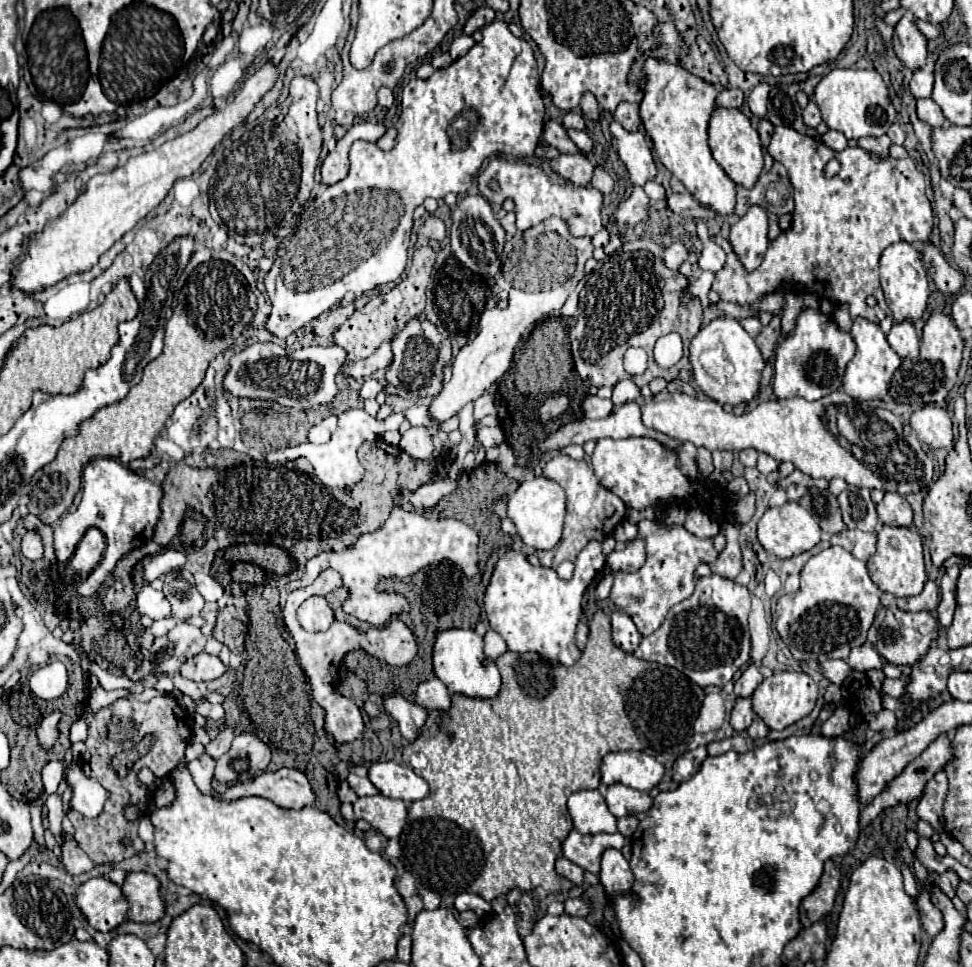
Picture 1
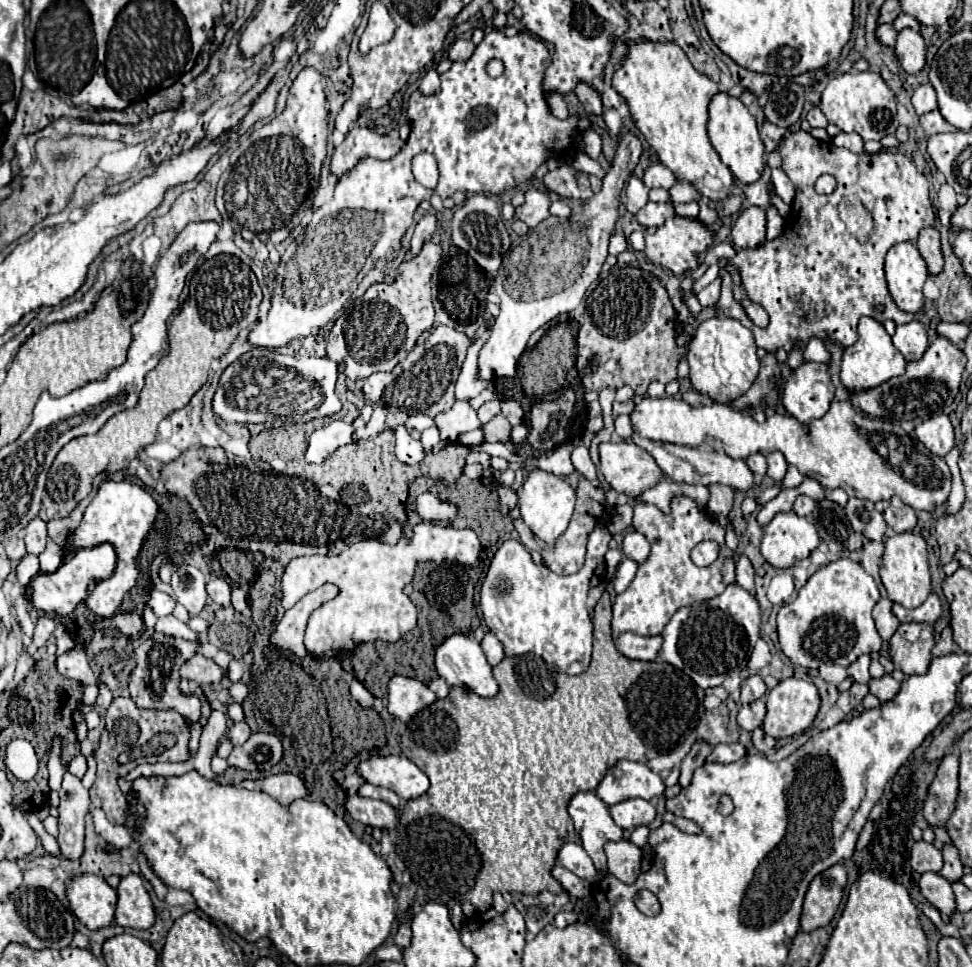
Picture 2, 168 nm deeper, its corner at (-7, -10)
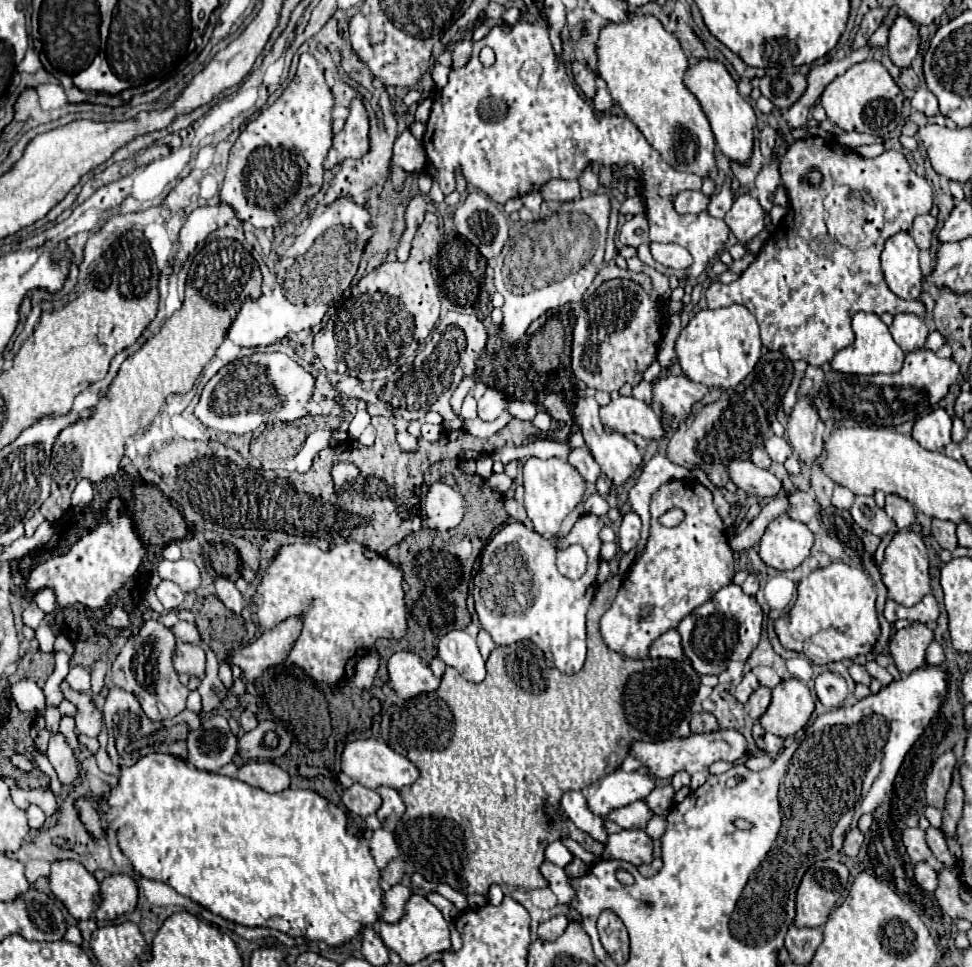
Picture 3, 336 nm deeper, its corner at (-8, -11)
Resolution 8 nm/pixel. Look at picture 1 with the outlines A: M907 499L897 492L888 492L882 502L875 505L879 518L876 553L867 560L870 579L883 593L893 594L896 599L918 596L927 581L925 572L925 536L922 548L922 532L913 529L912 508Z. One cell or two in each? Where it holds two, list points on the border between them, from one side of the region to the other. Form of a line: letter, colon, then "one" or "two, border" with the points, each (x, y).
A: two, border (880, 525), (896, 526), (912, 527)

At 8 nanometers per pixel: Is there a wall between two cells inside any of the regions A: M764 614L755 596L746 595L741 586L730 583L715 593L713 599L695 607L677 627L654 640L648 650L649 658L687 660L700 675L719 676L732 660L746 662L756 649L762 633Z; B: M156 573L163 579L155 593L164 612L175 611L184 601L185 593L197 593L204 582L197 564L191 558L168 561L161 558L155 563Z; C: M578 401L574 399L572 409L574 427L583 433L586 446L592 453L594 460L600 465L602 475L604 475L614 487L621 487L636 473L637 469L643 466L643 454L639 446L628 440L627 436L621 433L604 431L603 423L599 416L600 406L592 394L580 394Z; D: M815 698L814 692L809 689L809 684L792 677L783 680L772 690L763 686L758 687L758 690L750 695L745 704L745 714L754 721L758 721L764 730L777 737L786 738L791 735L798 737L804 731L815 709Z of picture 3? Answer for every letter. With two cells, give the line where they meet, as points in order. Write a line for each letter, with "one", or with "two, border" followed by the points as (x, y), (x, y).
A: two, border (676, 628), (681, 644), (685, 659)
B: two, border (163, 580), (168, 579), (172, 581), (184, 593)
C: one
D: two, border (771, 690), (769, 705), (759, 717), (759, 720)

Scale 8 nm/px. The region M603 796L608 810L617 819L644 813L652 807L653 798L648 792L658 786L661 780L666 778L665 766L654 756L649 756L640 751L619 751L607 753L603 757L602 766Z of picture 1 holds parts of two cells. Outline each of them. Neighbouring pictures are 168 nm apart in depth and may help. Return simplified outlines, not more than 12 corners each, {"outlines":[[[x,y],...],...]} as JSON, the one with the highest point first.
{"outlines":[[[640,751],[603,757],[602,787],[649,792],[665,766]],[[625,784],[603,788],[608,810],[617,819],[652,807],[648,792]]]}

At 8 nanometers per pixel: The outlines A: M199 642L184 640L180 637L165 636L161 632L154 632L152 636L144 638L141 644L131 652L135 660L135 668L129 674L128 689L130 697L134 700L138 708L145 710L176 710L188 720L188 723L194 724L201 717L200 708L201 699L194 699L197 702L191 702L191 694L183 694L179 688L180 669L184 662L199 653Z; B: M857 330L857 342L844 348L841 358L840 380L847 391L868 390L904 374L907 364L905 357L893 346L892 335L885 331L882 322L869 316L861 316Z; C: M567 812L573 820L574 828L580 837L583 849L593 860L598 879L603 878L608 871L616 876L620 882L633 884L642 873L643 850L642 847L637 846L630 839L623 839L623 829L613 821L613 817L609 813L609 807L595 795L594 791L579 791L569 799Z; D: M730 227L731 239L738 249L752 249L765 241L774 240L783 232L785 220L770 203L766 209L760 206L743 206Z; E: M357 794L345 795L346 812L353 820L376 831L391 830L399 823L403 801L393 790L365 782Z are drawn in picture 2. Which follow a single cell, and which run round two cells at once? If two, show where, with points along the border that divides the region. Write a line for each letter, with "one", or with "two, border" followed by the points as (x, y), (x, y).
A: one
B: one
C: two, border (622, 839), (609, 840), (604, 844), (605, 865), (608, 870)
D: two, border (766, 209), (765, 225), (766, 240)
E: two, border (357, 793), (365, 797), (386, 801), (394, 809), (400, 811)

